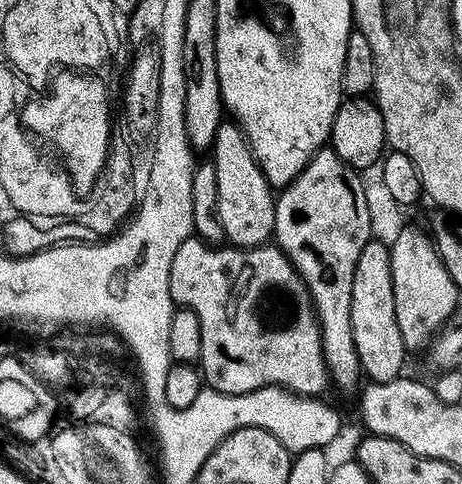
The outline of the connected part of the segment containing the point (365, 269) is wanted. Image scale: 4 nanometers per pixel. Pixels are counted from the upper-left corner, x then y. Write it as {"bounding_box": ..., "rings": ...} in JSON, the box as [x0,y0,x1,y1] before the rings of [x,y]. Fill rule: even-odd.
{"bounding_box":[352,240,408,382],"rings":[[[371,240],[364,244],[360,260],[356,260],[356,276],[352,276],[352,340],[356,344],[356,356],[362,365],[362,373],[370,382],[393,382],[403,373],[408,351],[396,324],[396,300],[392,292],[392,260],[390,247],[384,241]]]}

